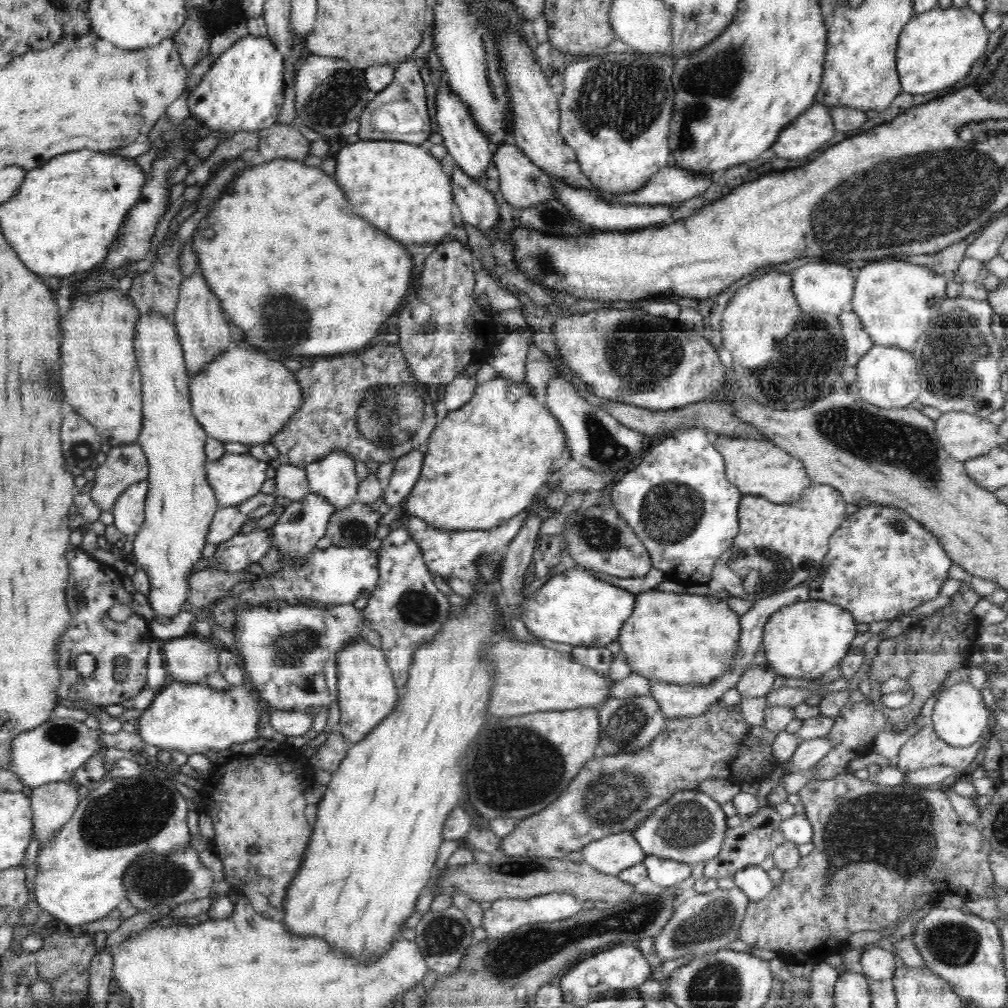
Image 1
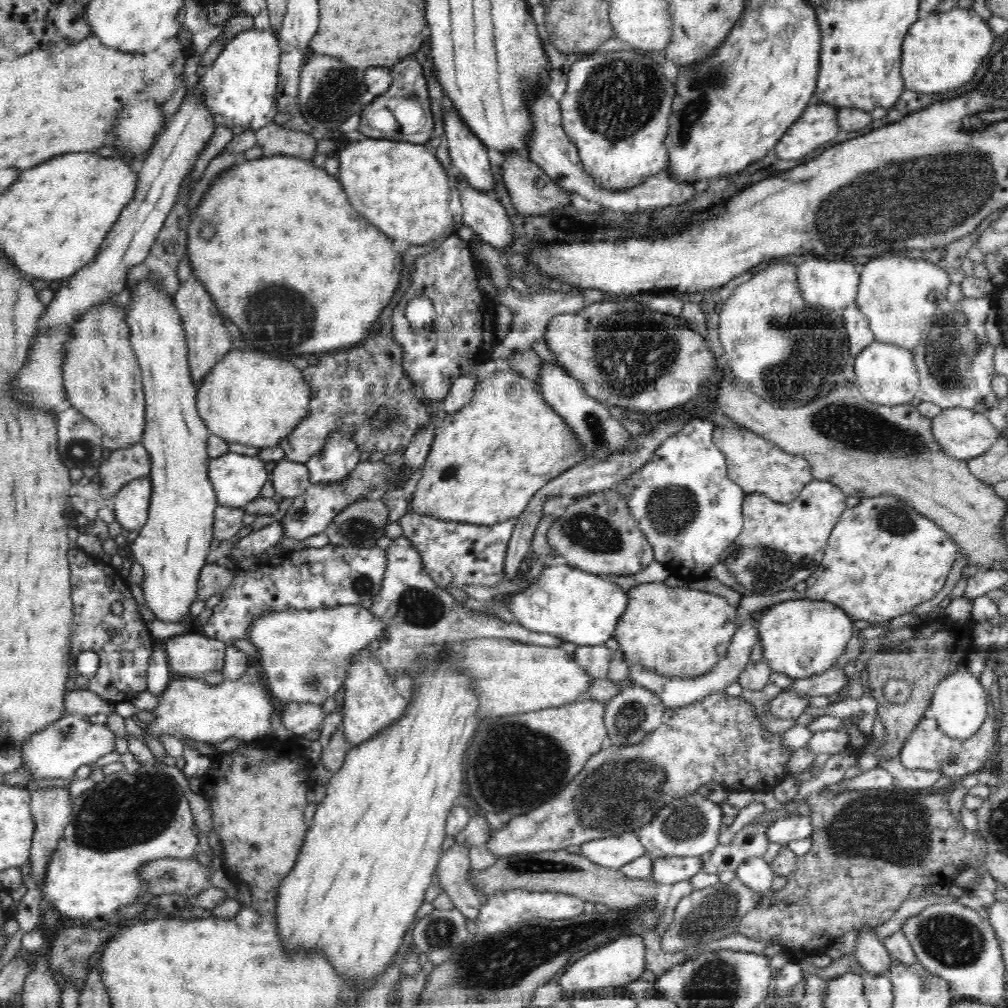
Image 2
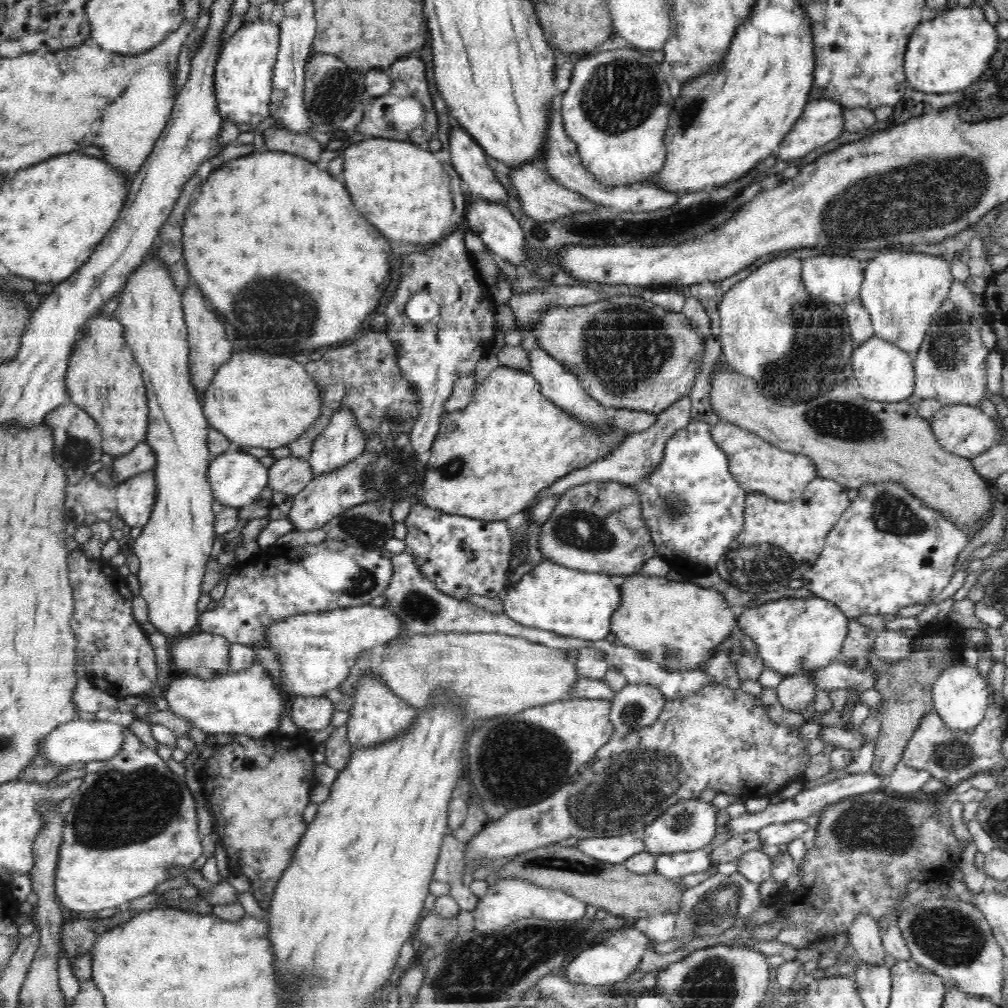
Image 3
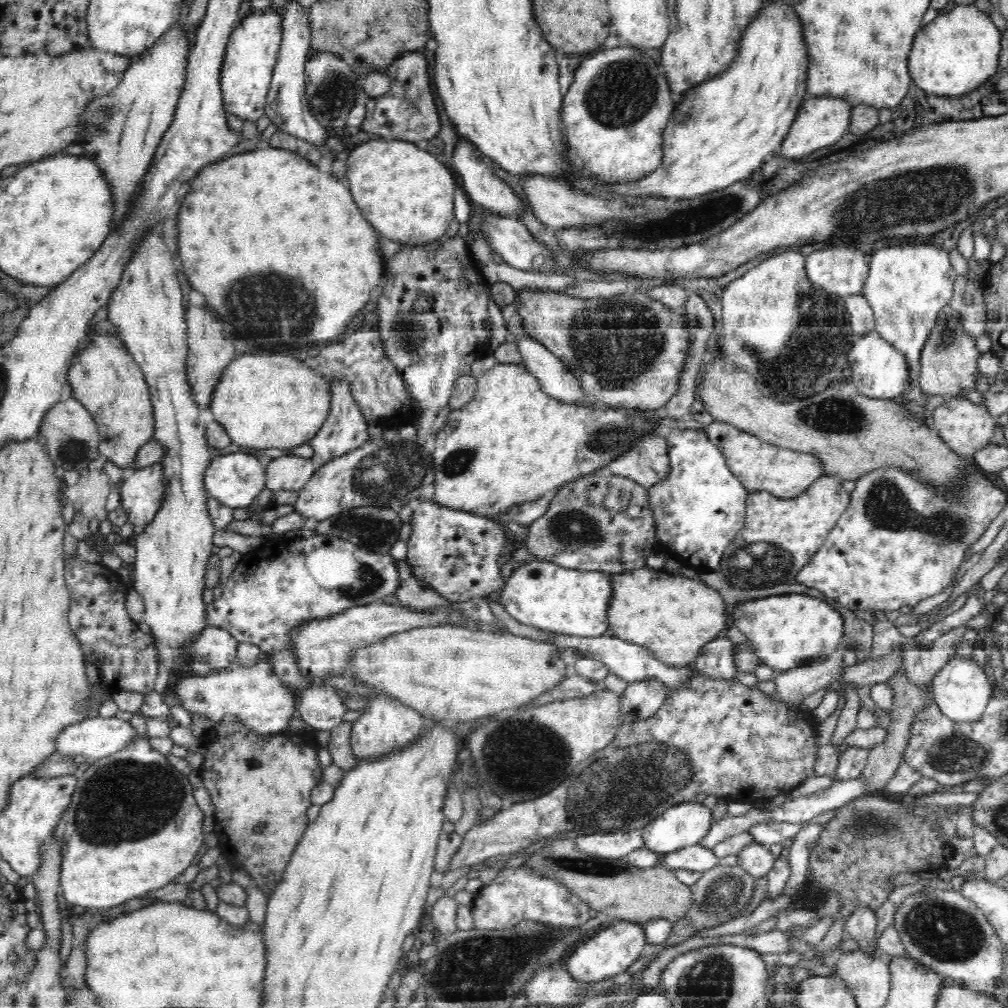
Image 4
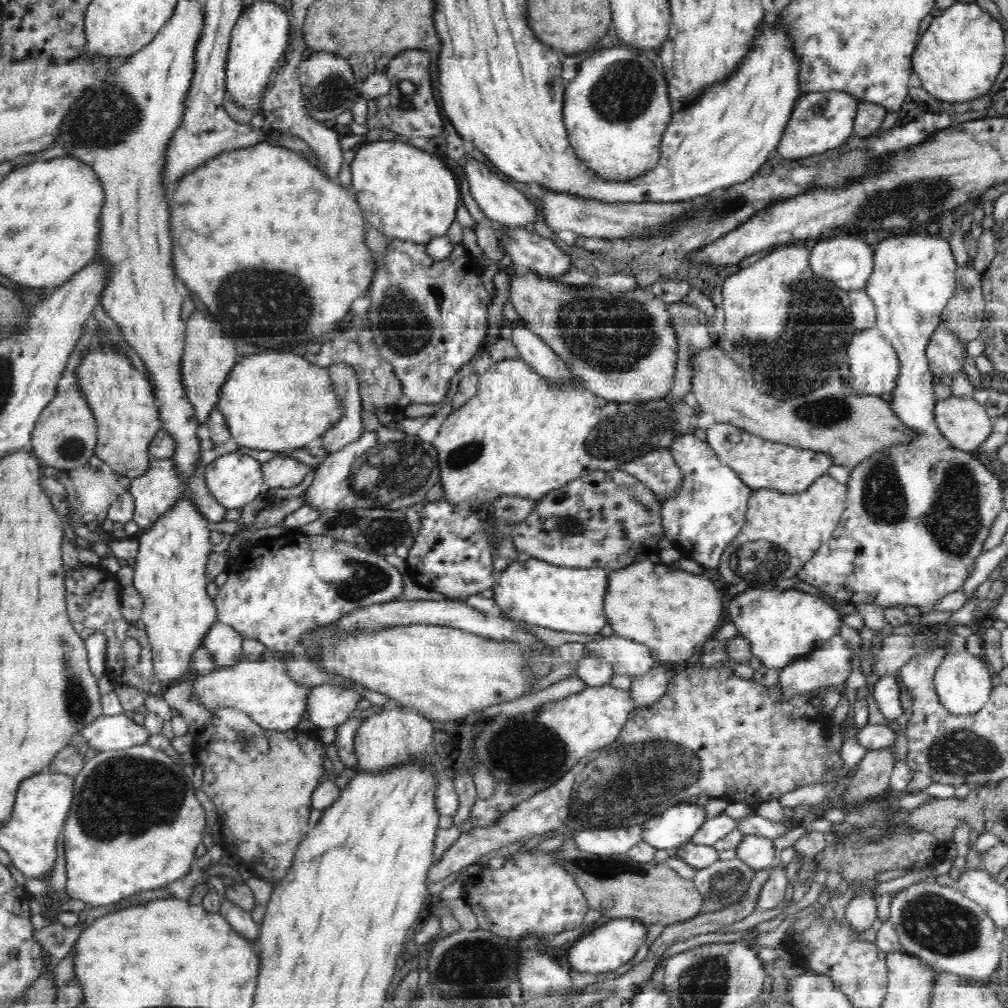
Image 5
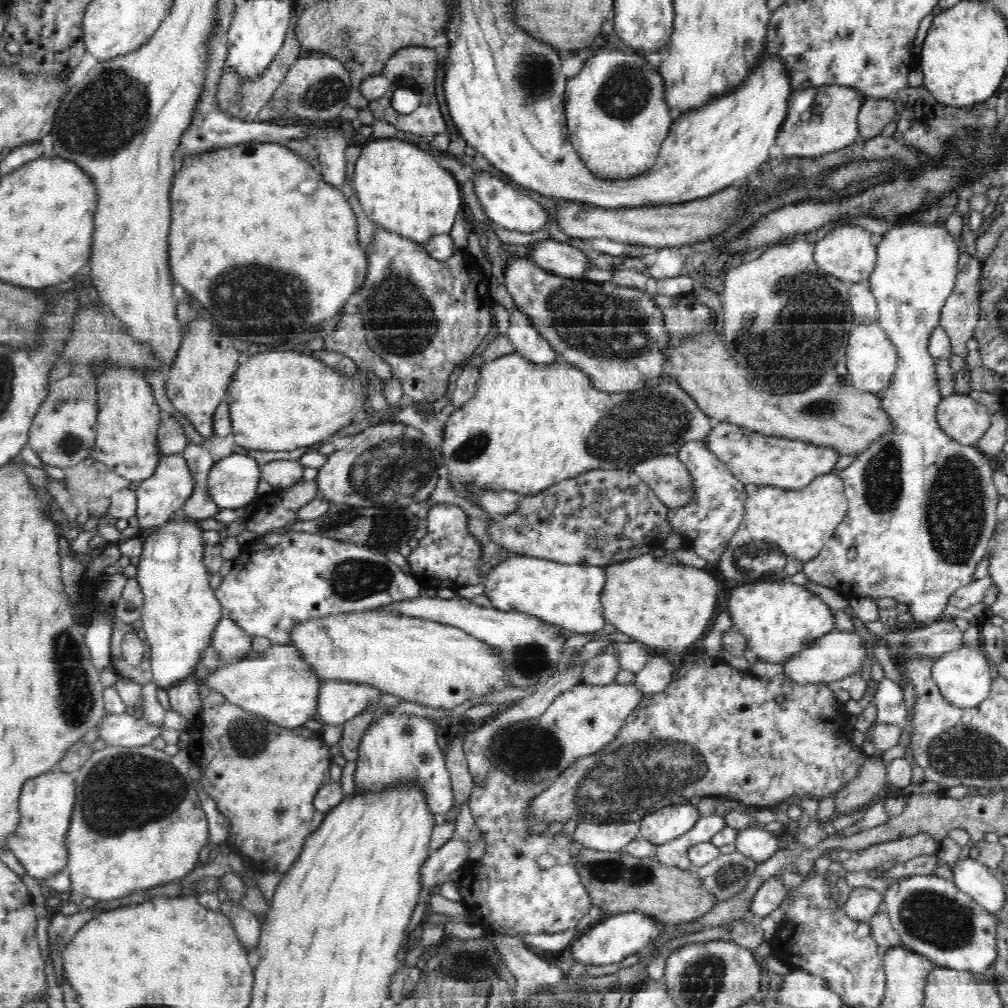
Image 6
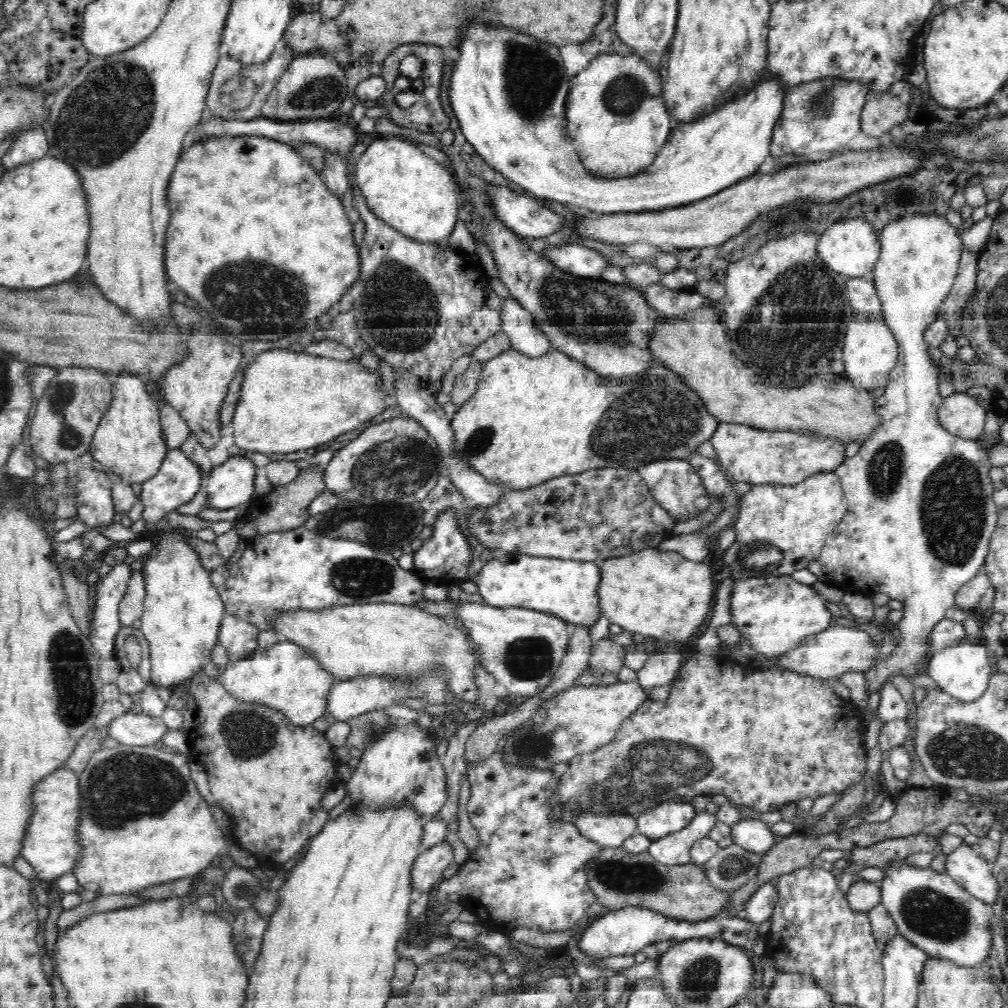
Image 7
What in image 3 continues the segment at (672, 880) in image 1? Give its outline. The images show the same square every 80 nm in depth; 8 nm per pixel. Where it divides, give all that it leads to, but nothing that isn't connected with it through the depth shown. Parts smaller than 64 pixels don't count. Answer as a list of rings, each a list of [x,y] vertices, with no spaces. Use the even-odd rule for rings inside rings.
[[[707,848],[659,855],[654,867],[654,871],[660,876],[676,881],[679,881],[682,876],[705,874],[713,870],[714,866],[712,866]]]

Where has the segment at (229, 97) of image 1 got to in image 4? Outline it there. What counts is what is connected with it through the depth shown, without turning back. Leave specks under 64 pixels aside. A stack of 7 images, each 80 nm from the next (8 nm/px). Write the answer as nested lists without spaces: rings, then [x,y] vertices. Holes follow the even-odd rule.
[[[267,8],[260,12],[251,12],[244,17],[240,24],[232,31],[224,55],[221,85],[223,91],[223,105],[227,114],[233,114],[244,121],[255,122],[266,114],[267,94],[271,85],[271,76],[279,55],[283,40],[282,10],[273,11]]]

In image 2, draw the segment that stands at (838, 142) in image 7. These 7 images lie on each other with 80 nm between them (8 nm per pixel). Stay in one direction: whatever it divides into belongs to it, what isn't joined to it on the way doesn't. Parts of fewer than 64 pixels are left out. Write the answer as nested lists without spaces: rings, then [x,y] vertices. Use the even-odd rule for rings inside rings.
[[[813,102],[804,114],[788,128],[788,134],[776,144],[778,158],[794,160],[808,156],[840,133],[838,108],[832,104]]]

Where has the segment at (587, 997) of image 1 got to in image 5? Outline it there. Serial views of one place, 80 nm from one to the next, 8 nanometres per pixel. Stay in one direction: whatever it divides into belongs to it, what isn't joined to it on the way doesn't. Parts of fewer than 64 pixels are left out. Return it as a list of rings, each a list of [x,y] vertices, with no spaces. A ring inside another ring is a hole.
[[[617,917],[583,936],[584,938],[578,940],[574,948],[570,950],[568,954],[570,964],[566,966],[569,969],[573,968],[576,972],[602,974],[602,972],[612,972],[634,958],[640,946],[644,946],[647,939],[647,925],[638,917]]]

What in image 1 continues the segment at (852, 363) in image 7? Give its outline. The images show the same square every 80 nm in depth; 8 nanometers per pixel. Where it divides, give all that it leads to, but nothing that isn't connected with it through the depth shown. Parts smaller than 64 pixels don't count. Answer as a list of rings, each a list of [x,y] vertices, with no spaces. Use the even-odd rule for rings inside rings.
[[[873,344],[860,362],[855,366],[856,385],[862,400],[886,409],[908,407],[918,398],[920,392],[919,376],[913,353],[894,346]]]

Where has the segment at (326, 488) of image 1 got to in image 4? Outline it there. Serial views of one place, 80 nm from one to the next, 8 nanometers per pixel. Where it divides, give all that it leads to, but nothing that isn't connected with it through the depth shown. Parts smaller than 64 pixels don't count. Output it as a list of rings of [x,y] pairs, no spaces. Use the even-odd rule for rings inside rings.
[[[343,378],[342,380],[334,380],[331,385],[331,414],[323,426],[320,427],[318,434],[307,442],[314,450],[314,454],[310,459],[316,462],[318,468],[322,468],[328,460],[348,452],[349,449],[357,448],[364,444],[368,438],[367,424],[363,414],[360,413],[357,402],[351,395],[349,382]]]

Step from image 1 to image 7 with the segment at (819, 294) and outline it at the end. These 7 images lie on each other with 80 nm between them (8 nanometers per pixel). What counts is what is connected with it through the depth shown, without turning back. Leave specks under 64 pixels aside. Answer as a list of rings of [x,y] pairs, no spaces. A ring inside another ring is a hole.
[[[840,220],[832,222],[830,228],[825,229],[817,244],[817,255],[828,269],[842,274],[848,278],[859,278],[871,275],[878,261],[878,232],[874,224],[868,224],[864,220]]]

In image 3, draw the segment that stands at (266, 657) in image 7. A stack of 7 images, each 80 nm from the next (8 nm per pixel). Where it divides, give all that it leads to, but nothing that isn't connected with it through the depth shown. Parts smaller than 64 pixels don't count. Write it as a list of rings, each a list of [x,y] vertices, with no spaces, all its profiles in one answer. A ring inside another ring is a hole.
[[[261,662],[238,673],[218,673],[212,680],[202,680],[192,673],[175,674],[166,686],[163,698],[176,718],[189,722],[209,739],[216,734],[246,734],[261,738],[278,728],[278,720],[286,708],[284,692],[276,688]]]

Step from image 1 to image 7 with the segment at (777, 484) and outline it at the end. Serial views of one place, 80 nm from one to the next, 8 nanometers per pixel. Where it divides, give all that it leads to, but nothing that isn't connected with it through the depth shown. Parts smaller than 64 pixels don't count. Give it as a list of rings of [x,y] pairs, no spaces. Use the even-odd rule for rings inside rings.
[[[722,421],[712,438],[718,462],[736,482],[751,485],[796,485],[818,472],[832,472],[844,459],[843,441],[835,436],[819,436],[816,432],[795,429],[768,430],[745,424],[728,424]]]

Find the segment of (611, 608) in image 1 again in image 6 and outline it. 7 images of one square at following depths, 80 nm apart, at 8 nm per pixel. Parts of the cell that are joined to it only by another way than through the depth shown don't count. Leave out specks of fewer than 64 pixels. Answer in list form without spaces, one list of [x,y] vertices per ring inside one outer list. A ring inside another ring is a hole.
[[[518,555],[518,558],[510,558],[510,560],[506,558],[506,562],[499,563],[498,566],[488,574],[488,578],[486,578],[486,594],[488,594],[488,598],[492,600],[492,607],[499,609],[500,611],[532,613],[534,616],[541,618],[541,620],[551,622],[552,625],[560,626],[560,629],[562,630],[579,634],[595,633],[602,630],[605,625],[603,607],[600,602],[600,592],[601,589],[604,588],[604,582],[605,572],[603,567],[598,567],[596,565],[564,564],[562,561],[544,560],[534,556]]]

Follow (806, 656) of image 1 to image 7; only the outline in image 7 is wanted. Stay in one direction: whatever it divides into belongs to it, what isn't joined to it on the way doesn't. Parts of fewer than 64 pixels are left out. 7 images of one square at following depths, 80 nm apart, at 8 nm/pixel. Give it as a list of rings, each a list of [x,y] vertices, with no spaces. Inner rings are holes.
[[[790,575],[754,576],[738,579],[731,594],[731,624],[750,641],[753,651],[766,659],[782,657],[804,644],[809,637],[824,632],[832,624],[826,599]]]

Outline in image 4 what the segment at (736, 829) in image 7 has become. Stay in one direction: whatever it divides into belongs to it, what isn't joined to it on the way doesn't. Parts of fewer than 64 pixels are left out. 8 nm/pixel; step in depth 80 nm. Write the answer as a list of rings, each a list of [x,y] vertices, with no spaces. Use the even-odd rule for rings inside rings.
[[[752,841],[737,854],[737,865],[755,879],[767,876],[772,870],[777,854],[772,854],[769,846]]]

